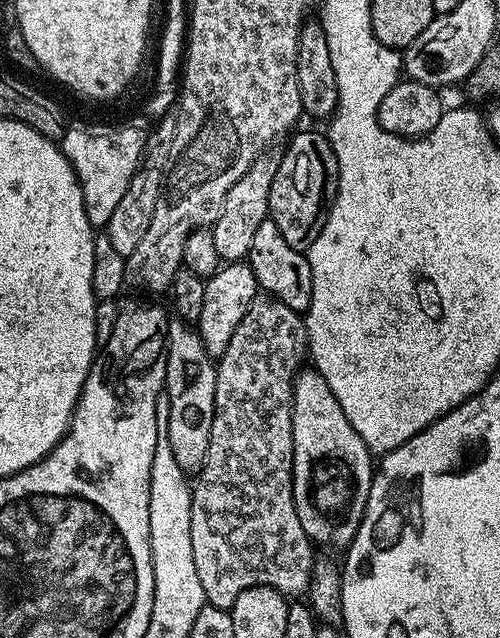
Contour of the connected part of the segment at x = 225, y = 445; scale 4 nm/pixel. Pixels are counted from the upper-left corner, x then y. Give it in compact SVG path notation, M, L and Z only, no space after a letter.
M250 311L245 323L237 327L237 334L227 342L227 350L216 361L217 389L215 390L215 418L211 422L211 442L207 442L207 458L201 468L201 481L192 485L193 501L191 502L191 550L195 554L195 571L199 574L199 583L203 585L206 604L216 608L232 609L235 598L253 586L271 586L283 593L286 598L301 598L308 593L309 583L313 577L315 563L314 545L307 538L303 526L299 526L299 514L295 514L293 501L293 380L307 356L307 337L305 321L297 318L294 324L285 324L281 328L281 336L277 336L277 328L267 313Z

